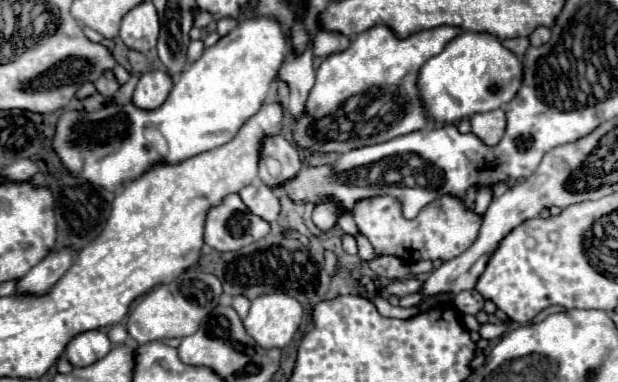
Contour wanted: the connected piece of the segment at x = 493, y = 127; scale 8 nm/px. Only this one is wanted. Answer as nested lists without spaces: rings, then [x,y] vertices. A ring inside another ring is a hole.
[[[493,109],[487,113],[475,113],[471,117],[473,133],[487,145],[497,145],[505,133],[505,113],[503,109]]]

